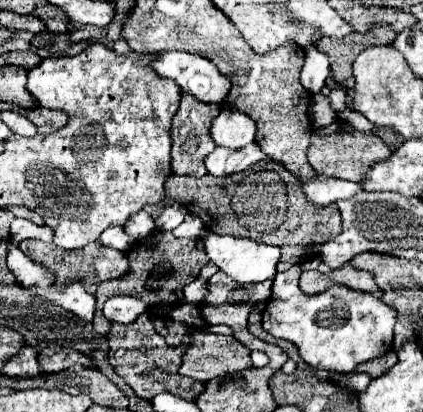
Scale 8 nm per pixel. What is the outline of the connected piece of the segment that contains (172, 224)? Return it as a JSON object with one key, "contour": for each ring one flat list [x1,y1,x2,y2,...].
{"contour":[[172,203,170,207,166,207,158,217,156,217,156,229,158,231,172,231,176,229,182,219,188,215,186,207,182,207,180,203]]}

